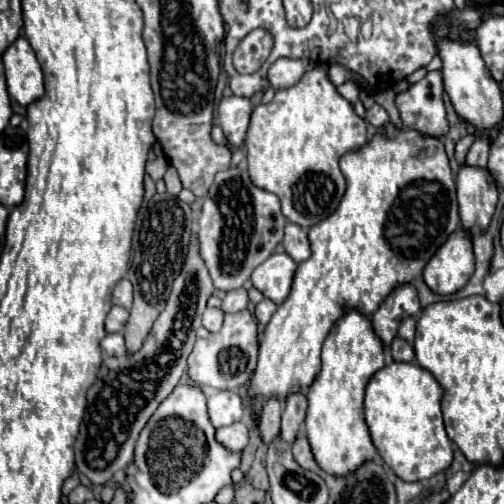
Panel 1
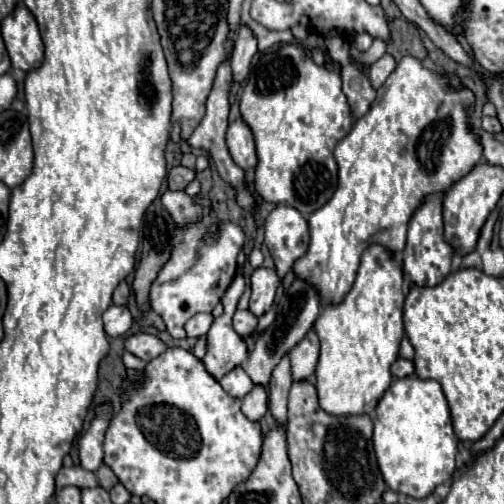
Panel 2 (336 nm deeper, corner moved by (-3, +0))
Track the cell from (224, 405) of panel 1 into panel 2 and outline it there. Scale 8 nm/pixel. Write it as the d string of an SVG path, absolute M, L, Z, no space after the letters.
M236 367L236 369L232 369L230 373L226 373L220 379L220 385L222 385L222 389L228 395L242 399L246 393L250 393L250 389L252 389L254 383L252 383L252 379L246 375L246 371L242 367Z

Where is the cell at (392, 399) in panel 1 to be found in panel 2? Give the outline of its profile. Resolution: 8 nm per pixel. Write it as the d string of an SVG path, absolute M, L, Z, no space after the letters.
M416 375L396 379L376 407L372 441L374 451L376 451L376 461L378 461L384 483L388 485L388 489L392 489L400 495L414 497L414 499L424 499L438 485L446 483L452 477L452 473L456 471L458 439L454 435L454 429L452 429L448 401L442 393L442 387L436 381L430 381L430 379L424 381L424 379L418 379Z

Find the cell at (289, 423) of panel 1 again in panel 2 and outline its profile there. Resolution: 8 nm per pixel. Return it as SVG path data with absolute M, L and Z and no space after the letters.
M312 327L304 335L304 341L296 343L296 347L288 353L290 363L292 363L292 375L294 375L296 381L314 379L318 353L320 353L320 341L318 341L318 335L316 335L316 331Z

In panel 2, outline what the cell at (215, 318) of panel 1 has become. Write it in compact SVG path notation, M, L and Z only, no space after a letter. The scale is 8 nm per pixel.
M198 313L198 315L194 315L194 317L188 319L186 325L184 325L186 335L188 335L188 337L194 337L194 339L196 339L196 337L204 337L204 335L208 333L212 321L214 321L214 317L212 317L210 313Z

